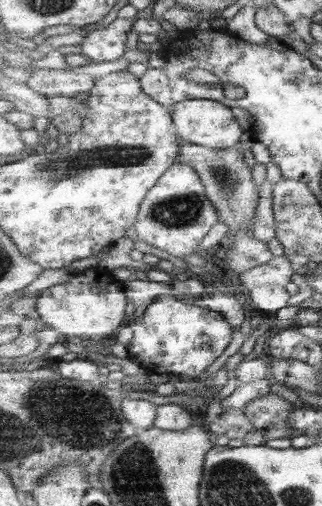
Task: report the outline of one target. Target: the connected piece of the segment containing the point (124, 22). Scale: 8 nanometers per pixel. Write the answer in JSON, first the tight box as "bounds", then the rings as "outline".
{"bounds":[79,17,134,63],"outline":[[[116,17],[103,29],[87,34],[79,45],[81,53],[96,63],[124,59],[134,21]]]}

